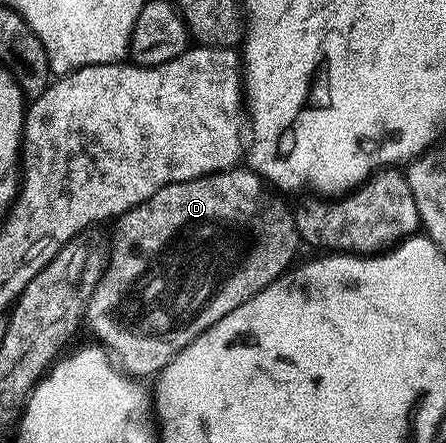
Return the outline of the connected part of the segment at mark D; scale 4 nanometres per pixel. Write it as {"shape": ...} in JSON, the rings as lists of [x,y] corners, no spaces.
{"shape":[[[230,169],[216,171],[213,175],[204,175],[191,181],[167,185],[163,189],[159,189],[159,193],[155,193],[155,197],[135,205],[135,209],[120,216],[115,223],[117,228],[111,231],[109,261],[105,264],[105,272],[95,289],[95,293],[89,298],[87,327],[89,323],[94,337],[97,338],[94,340],[108,348],[119,360],[120,366],[125,369],[141,367],[148,359],[153,358],[157,358],[158,364],[161,365],[172,361],[188,343],[195,341],[195,337],[199,337],[204,331],[211,329],[211,325],[215,325],[215,321],[223,321],[223,317],[227,317],[227,313],[239,309],[239,305],[243,305],[243,301],[247,301],[252,295],[262,291],[268,283],[273,283],[280,275],[289,270],[294,262],[293,257],[297,253],[299,236],[294,212],[280,198],[284,199],[280,194],[274,193],[268,186],[263,185],[261,176],[255,174],[254,171]]]}

